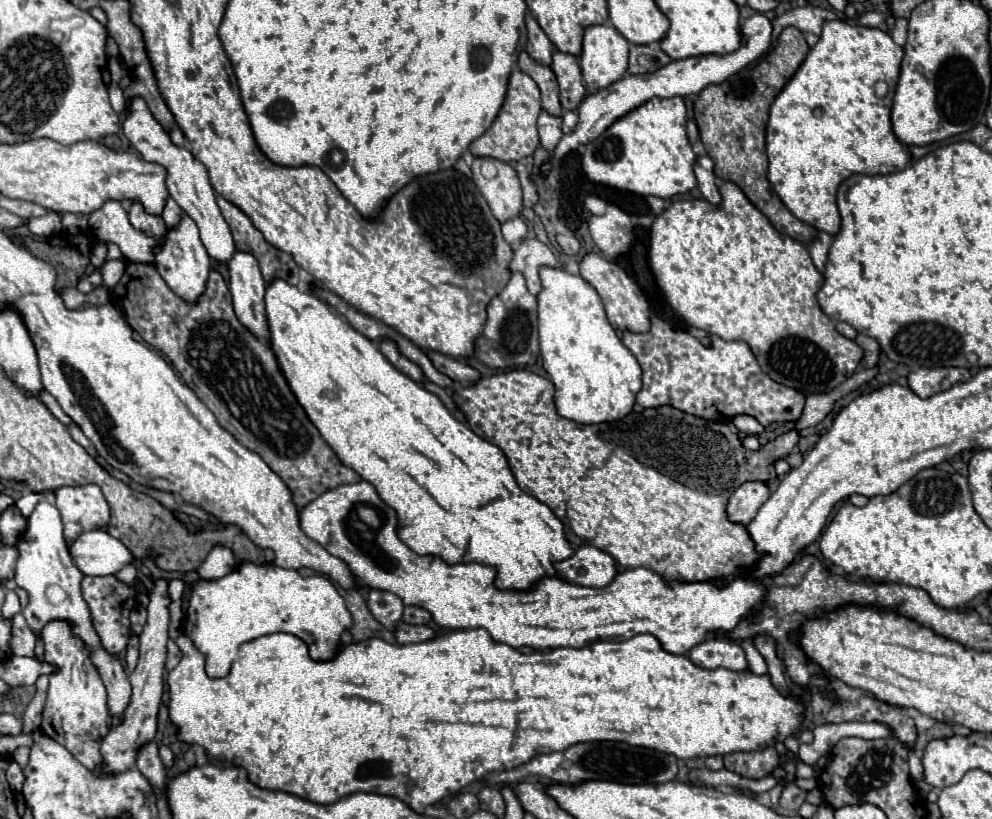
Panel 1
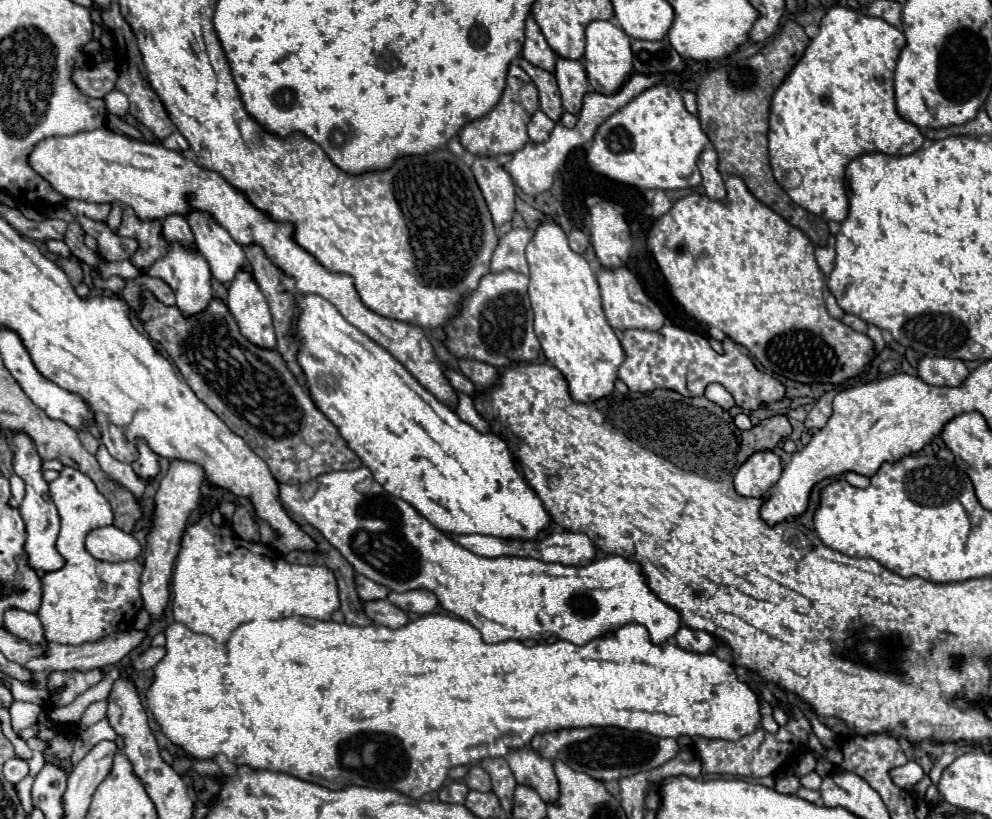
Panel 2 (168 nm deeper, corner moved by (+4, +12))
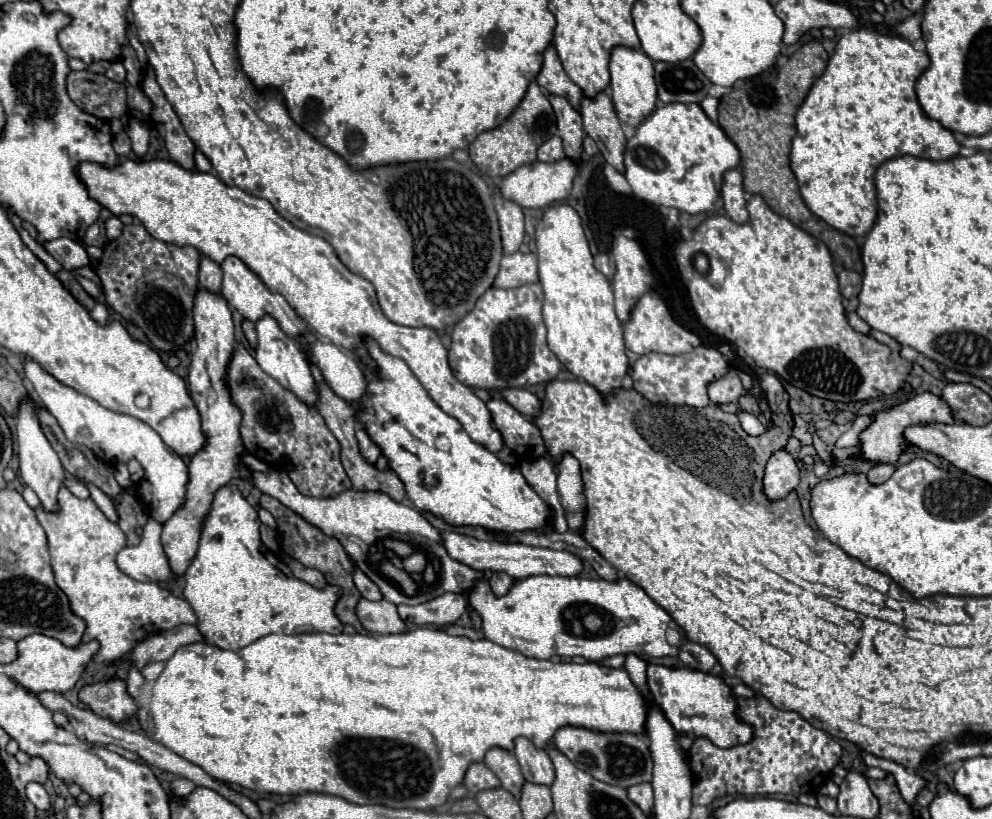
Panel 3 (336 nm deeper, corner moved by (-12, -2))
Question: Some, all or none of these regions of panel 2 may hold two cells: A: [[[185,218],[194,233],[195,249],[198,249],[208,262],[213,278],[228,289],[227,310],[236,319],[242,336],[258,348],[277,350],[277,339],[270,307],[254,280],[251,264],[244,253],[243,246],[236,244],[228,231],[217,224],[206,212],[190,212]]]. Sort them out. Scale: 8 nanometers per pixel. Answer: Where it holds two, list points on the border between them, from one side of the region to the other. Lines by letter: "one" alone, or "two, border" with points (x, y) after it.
A: two, border (252, 273), (241, 270), (230, 282), (229, 289)

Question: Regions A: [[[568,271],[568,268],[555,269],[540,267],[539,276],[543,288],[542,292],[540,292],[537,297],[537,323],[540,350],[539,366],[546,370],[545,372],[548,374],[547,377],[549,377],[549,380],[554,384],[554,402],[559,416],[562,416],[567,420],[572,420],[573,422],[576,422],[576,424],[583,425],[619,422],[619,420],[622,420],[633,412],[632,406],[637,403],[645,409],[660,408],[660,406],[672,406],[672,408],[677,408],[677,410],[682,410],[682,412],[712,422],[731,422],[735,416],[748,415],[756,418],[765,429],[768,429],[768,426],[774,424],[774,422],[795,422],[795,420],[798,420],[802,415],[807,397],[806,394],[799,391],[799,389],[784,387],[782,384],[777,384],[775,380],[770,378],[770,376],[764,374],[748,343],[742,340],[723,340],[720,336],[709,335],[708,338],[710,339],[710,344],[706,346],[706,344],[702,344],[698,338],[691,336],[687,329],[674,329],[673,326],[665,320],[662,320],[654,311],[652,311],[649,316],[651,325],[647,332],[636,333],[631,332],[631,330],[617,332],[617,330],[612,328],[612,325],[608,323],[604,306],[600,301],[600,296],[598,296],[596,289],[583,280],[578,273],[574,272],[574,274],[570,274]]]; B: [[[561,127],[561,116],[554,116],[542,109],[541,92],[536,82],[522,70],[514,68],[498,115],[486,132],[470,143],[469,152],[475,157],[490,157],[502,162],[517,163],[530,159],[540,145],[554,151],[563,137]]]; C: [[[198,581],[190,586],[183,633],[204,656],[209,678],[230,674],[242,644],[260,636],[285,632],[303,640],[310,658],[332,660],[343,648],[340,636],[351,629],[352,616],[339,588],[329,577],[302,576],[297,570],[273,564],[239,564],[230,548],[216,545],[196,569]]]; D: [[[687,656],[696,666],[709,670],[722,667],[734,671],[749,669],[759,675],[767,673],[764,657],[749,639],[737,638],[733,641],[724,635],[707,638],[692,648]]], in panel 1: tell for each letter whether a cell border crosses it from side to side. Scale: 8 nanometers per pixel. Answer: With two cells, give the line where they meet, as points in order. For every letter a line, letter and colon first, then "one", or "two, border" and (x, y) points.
A: two, border (620, 332), (619, 336), (623, 345), (641, 367), (641, 387), (635, 396), (637, 402)
B: two, border (542, 109), (536, 121), (540, 144)
C: two, border (238, 563), (236, 568), (218, 579), (198, 580)
D: two, border (735, 640), (745, 654), (747, 668)

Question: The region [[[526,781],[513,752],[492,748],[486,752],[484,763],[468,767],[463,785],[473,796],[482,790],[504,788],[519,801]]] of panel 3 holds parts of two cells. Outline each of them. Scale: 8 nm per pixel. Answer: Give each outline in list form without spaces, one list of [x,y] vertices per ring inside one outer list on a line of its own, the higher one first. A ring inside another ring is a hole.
[[[492,748],[486,752],[484,763],[500,779],[501,788],[510,792],[519,801],[522,788],[527,780],[523,776],[513,752]]]
[[[474,763],[468,767],[465,774],[464,787],[469,790],[473,796],[478,795],[482,790],[493,790],[501,788],[500,779],[492,773],[485,763]]]

